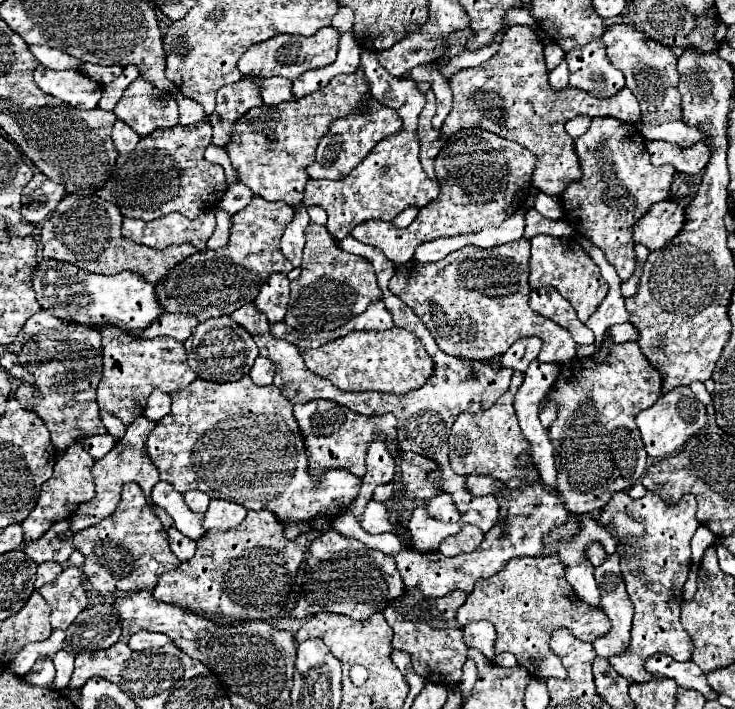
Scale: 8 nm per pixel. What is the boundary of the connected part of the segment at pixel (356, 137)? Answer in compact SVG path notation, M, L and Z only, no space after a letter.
M375 98L367 100L369 106L369 114L359 114L359 116L345 116L341 120L335 120L329 128L329 132L321 138L319 148L317 148L317 160L313 164L309 164L309 168L305 168L307 176L311 180L341 180L349 174L349 170L353 170L371 150L375 144L379 144L383 138L387 138L393 132L399 132L401 128L401 118L393 108L383 106L381 102L377 102Z

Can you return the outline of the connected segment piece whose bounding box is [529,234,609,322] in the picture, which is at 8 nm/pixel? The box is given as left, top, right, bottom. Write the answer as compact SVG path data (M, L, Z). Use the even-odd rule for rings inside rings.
M545 234L533 236L529 264L531 264L531 274L529 274L531 288L553 286L565 300L571 302L581 322L587 322L587 318L599 308L599 304L607 296L609 286L603 280L597 264L581 250L579 242L573 238L553 238Z

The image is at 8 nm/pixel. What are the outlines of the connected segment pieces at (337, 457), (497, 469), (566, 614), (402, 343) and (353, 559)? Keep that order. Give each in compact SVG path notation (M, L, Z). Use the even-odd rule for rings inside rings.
M311 400L305 404L295 404L293 416L295 416L301 436L303 436L311 480L321 480L321 476L331 468L341 468L341 470L351 472L357 478L363 478L365 476L365 456L367 456L369 444L379 436L385 440L387 450L393 458L399 454L397 422L395 422L393 414L361 416L337 402Z
M515 372L509 390L489 408L483 412L465 412L459 414L449 436L449 458L451 458L451 468L459 476L467 474L489 474L501 482L505 482L509 488L521 488L521 486L531 486L535 480L539 480L539 472L535 468L525 468L517 462L521 454L531 456L531 444L529 440L521 434L517 414L513 408L513 396L517 394L519 386L523 384L525 374Z
M553 554L551 556L513 558L501 572L497 572L489 580L479 580L475 584L475 590L469 594L467 602L459 608L457 622L461 626L467 626L469 622L479 622L479 620L489 620L495 626L495 630L497 630L495 650L497 652L513 652L517 658L517 664L527 668L533 678L541 678L541 680L547 680L551 676L553 678L567 676L567 672L561 664L561 658L557 658L557 654L549 648L549 638L551 638L553 630L569 628L583 642L593 642L611 630L611 622L603 610L589 608L587 604L581 604L581 600L577 600L577 594L573 592L571 584L565 578L565 566Z
M391 328L385 332L351 332L349 336L329 342L315 350L301 352L307 368L331 380L341 390L379 390L389 394L403 394L417 390L433 372L433 360L425 352L421 340L403 328Z
M333 530L315 538L309 546L309 554L311 562L305 564L303 592L295 606L285 612L287 618L309 618L319 612L335 612L351 616L353 620L367 620L371 614L383 612L385 604L405 590L391 556L371 550L357 540L345 540Z

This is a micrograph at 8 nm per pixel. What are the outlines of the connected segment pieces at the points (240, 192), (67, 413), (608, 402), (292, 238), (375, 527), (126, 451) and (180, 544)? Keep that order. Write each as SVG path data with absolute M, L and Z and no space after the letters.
M237 182L237 184L233 184L233 188L229 188L225 192L225 196L219 200L219 204L215 208L233 216L249 204L251 196L253 196L253 192L249 192L249 188L245 188L245 184Z
M63 324L45 330L25 342L23 366L35 376L35 386L19 386L15 398L21 406L39 414L51 432L51 442L57 450L71 446L77 436L105 434L105 426L99 420L99 406L95 402L95 390L101 380L101 334L91 326Z
M625 342L625 344L613 344L609 348L609 358L605 362L595 362L595 360L587 360L587 358L573 358L573 360L567 360L559 366L559 376L553 384L553 388L549 390L549 394L545 396L545 400L541 402L541 406L545 402L555 402L557 404L557 418L553 420L553 424L549 426L549 434L551 434L551 444L555 446L555 464L557 464L557 478L559 478L559 496L563 496L565 500L565 506L569 508L571 514L587 514L587 512L595 512L595 510L601 510L613 492L617 490L629 490L635 482L641 480L643 472L645 472L645 460L647 460L647 452L645 452L645 446L643 446L643 440L639 436L639 428L635 424L635 418L641 410L653 406L657 402L657 398L661 396L661 376L659 372L649 364L649 360L645 360L643 352L637 348L635 342Z
M297 206L293 222L287 224L283 238L281 238L281 252L293 266L301 266L301 254L303 254L303 246L305 246L303 230L307 224L309 224L307 210L303 206Z
M371 500L363 512L363 518L361 518L361 528L365 528L365 532L369 534L383 534L383 532L393 532L397 536L403 538L405 546L411 546L411 536L405 528L401 526L393 526L391 520L389 520L389 514L387 514L387 506L383 502L375 502Z
M139 416L131 426L127 426L127 432L121 440L117 440L115 448L101 460L95 462L91 474L93 474L93 482L95 482L95 498L89 504L81 504L81 508L77 508L77 516L69 518L73 532L85 530L97 522L101 522L103 518L107 518L109 514L115 512L117 504L119 504L119 496L121 496L121 486L127 482L137 482L141 486L141 490L145 492L145 496L151 496L151 488L159 482L159 472L157 468L153 468L151 460L147 460L145 456L145 440L149 436L149 432L153 430L155 422L147 420L145 416Z
M157 508L155 514L159 516L159 520L163 522L167 534L169 534L169 546L171 546L171 552L173 552L179 560L189 560L189 558L193 556L193 552L195 552L195 540L189 540L187 536L183 536L181 532L177 532L177 528L175 528L171 516L169 516L165 510Z

